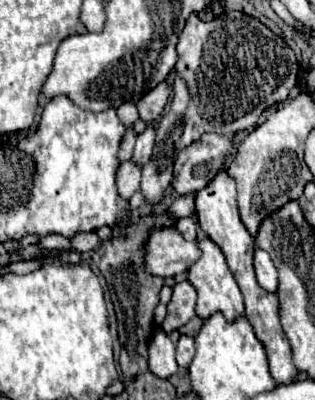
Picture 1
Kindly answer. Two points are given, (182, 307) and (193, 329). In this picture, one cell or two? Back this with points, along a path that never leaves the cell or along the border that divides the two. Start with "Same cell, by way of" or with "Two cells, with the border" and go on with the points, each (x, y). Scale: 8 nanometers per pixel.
Two cells, with the border (178, 330), (181, 327), (184, 327), (196, 314)

